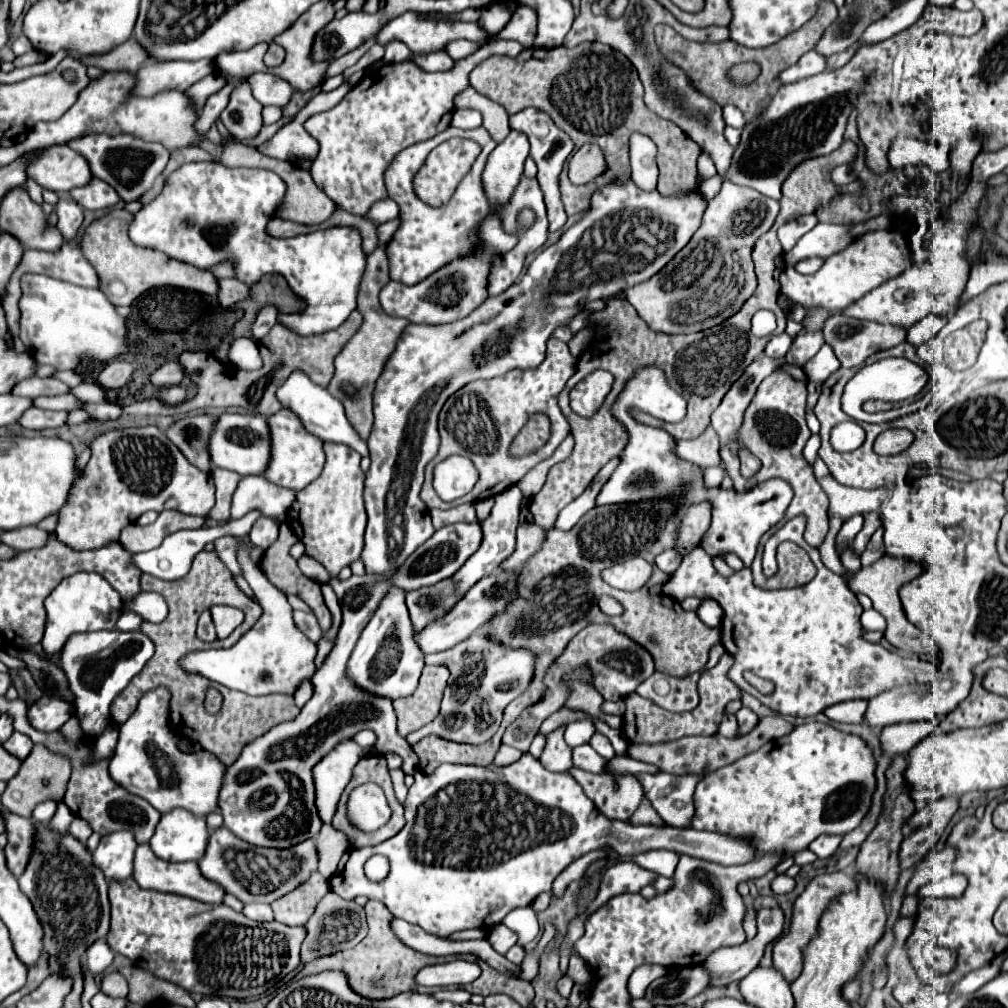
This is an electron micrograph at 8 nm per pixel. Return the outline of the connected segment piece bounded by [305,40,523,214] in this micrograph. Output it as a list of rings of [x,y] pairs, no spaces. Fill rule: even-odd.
[[[493,40],[481,46],[477,52],[469,54],[467,58],[461,58],[455,62],[453,70],[447,72],[425,72],[413,62],[401,62],[401,64],[381,64],[365,70],[359,84],[353,86],[353,90],[331,110],[311,116],[305,122],[305,130],[319,142],[319,156],[311,166],[311,176],[329,194],[329,198],[343,206],[345,210],[353,214],[367,214],[369,208],[377,202],[387,198],[385,194],[385,170],[389,168],[389,162],[405,150],[405,146],[413,146],[417,142],[429,140],[435,134],[443,132],[453,116],[453,98],[469,86],[469,72],[483,60],[493,54],[505,54],[505,56],[517,56],[523,50],[519,42],[513,40]]]

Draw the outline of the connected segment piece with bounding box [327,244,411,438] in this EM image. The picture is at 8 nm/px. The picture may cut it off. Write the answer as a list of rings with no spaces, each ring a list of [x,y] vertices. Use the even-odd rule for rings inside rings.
[[[387,244],[377,246],[369,256],[367,256],[367,272],[361,282],[361,296],[359,296],[359,312],[363,314],[365,322],[357,330],[357,334],[345,344],[341,354],[335,358],[335,376],[331,384],[327,386],[329,394],[335,396],[343,406],[349,422],[353,428],[367,438],[371,424],[373,424],[373,390],[375,382],[381,376],[381,370],[385,368],[385,362],[393,354],[393,348],[397,346],[397,340],[401,338],[403,330],[411,324],[405,318],[389,318],[379,304],[379,292],[381,288],[389,282],[389,256],[387,256]]]

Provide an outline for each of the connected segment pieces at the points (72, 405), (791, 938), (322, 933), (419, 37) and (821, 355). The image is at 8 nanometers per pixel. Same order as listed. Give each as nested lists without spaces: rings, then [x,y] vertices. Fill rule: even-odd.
[[[65,394],[65,396],[41,396],[41,398],[35,398],[35,406],[47,408],[47,410],[73,412],[73,410],[81,410],[83,402],[73,394]]]
[[[831,872],[831,874],[819,874],[815,876],[807,888],[803,890],[803,894],[795,900],[793,904],[793,916],[791,916],[791,928],[789,934],[781,936],[775,944],[773,944],[773,966],[789,980],[793,982],[799,974],[801,974],[801,966],[803,966],[803,950],[809,944],[809,940],[817,934],[817,926],[821,916],[825,914],[825,910],[831,906],[831,902],[847,892],[853,892],[857,888],[857,878],[849,872]]]
[[[329,892],[321,900],[321,904],[317,904],[317,912],[311,916],[311,920],[305,924],[305,928],[307,928],[307,938],[301,946],[301,962],[309,962],[317,956],[355,948],[367,936],[367,922],[365,922],[363,908],[357,906],[355,902],[343,900],[341,896],[337,896],[333,892]]]
[[[405,12],[399,18],[391,20],[383,32],[377,36],[377,42],[385,46],[391,40],[403,40],[411,52],[431,52],[445,48],[447,42],[465,38],[471,42],[485,42],[493,38],[493,32],[481,30],[479,22],[431,22],[423,14]]]
[[[823,344],[823,348],[803,366],[809,382],[825,382],[833,372],[839,370],[839,360],[835,358],[831,346]]]

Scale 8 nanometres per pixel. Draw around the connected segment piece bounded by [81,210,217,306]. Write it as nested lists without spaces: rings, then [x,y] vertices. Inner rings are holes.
[[[113,210],[107,216],[95,220],[81,238],[81,250],[83,256],[93,264],[101,278],[101,292],[115,304],[115,306],[129,306],[133,304],[143,292],[155,286],[175,286],[185,290],[195,290],[201,294],[217,294],[217,278],[209,270],[201,270],[197,266],[179,262],[175,258],[169,258],[167,254],[161,254],[153,248],[141,248],[133,246],[129,242],[129,222],[133,220],[133,214],[127,210]]]

